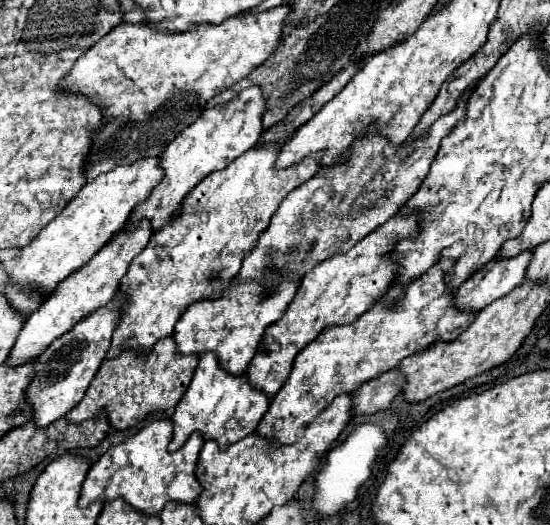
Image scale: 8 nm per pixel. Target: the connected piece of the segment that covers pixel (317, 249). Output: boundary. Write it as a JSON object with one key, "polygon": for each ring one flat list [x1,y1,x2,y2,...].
{"polygon":[[466,90,466,94,458,98,456,108,450,114,438,118,410,144,394,146,386,136,382,136,376,124,364,128,362,134,346,150,346,158,328,168,320,168,314,178,310,178,310,182,304,182,284,198,282,206,270,220,270,226,266,228,254,250,248,254,252,258,248,262,242,262,238,278,260,280,262,268,268,264,264,256,268,254,276,256,276,266,292,270,294,278,302,278,318,262,334,254,348,252,358,240,362,240,366,234,394,216,420,188,430,170,430,164,436,158,442,138,450,134,450,130,464,118,470,94,472,90]]}

